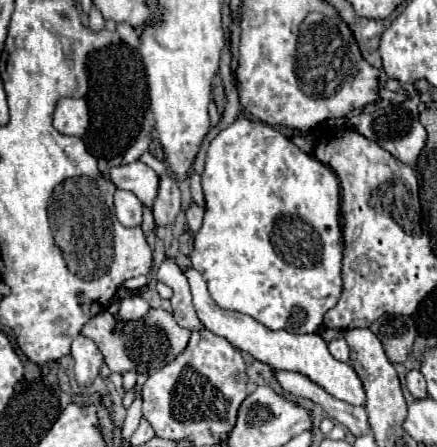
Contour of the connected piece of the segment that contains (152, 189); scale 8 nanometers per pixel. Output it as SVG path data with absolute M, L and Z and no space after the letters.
M133 162L129 166L119 166L109 170L109 176L117 188L131 190L143 202L143 206L153 206L159 192L159 176L147 164Z

